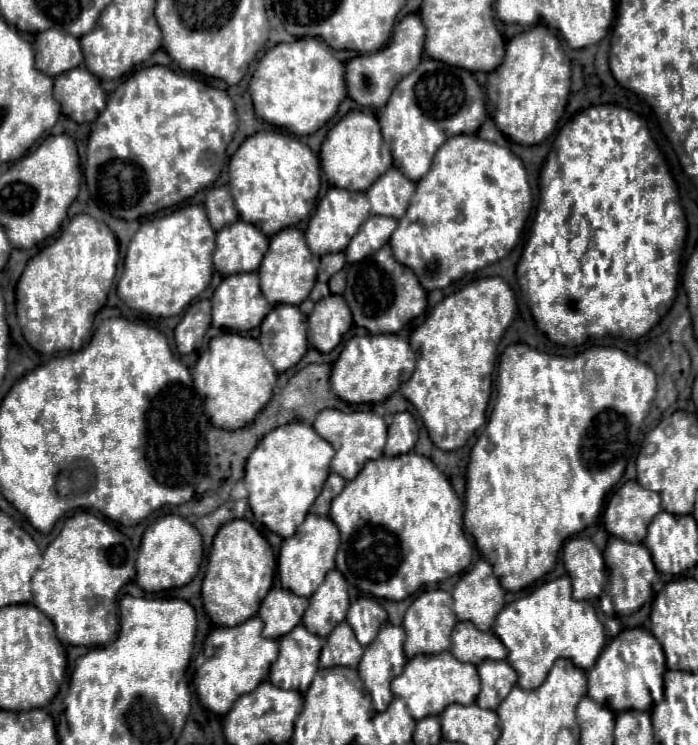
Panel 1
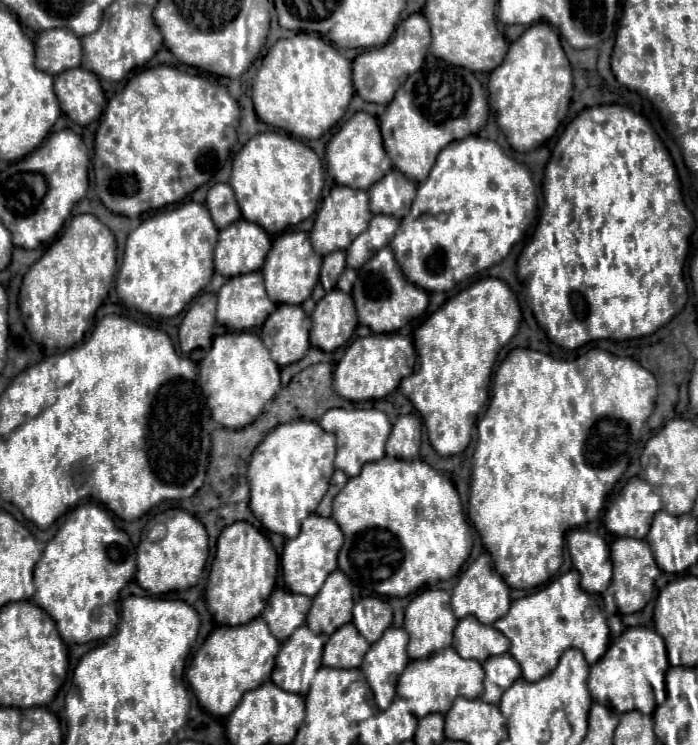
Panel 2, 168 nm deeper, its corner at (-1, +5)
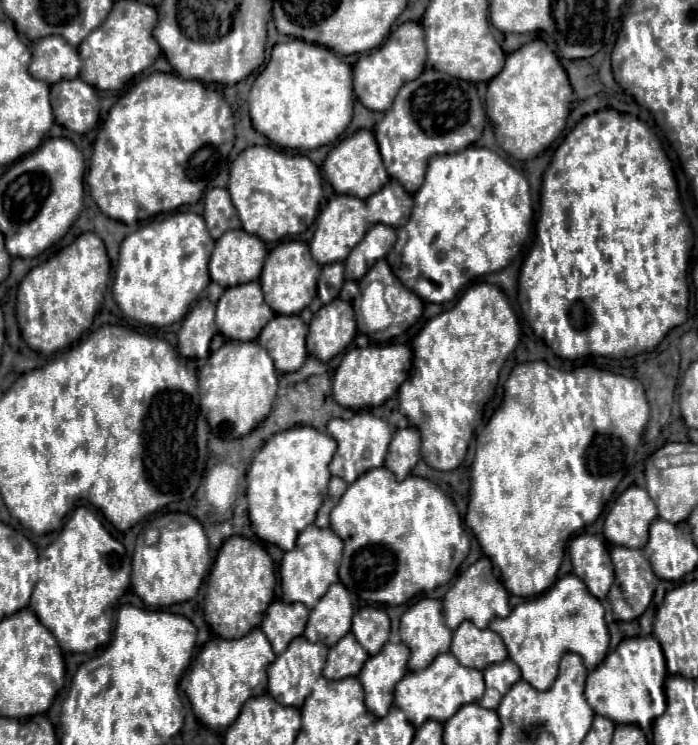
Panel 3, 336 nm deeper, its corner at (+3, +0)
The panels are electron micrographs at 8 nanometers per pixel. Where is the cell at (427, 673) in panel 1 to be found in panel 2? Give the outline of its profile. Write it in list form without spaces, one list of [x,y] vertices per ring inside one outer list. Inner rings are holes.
[[[444,648],[428,658],[410,660],[406,670],[398,678],[396,692],[400,698],[406,698],[410,702],[410,708],[414,710],[414,716],[419,721],[422,716],[432,712],[446,714],[446,710],[450,710],[450,702],[454,702],[456,696],[478,698],[482,694],[482,680],[484,670],[480,662],[460,658],[454,648]]]

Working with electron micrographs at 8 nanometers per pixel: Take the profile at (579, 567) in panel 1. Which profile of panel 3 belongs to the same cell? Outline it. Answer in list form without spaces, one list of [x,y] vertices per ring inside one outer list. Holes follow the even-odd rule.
[[[588,533],[576,535],[570,541],[570,559],[574,573],[586,583],[588,591],[598,599],[606,599],[614,581],[614,565],[602,537]]]

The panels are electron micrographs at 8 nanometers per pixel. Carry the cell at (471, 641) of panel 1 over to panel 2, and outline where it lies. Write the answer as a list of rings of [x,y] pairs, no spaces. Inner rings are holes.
[[[466,616],[458,622],[454,630],[452,646],[462,658],[474,658],[478,662],[484,662],[490,656],[508,652],[510,640],[494,626],[486,626],[474,616]]]

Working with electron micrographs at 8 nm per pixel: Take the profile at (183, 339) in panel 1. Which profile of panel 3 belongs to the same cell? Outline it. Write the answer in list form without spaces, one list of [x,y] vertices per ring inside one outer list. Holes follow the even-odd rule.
[[[206,297],[200,299],[178,331],[178,353],[188,359],[206,359],[210,355],[210,341],[216,333],[216,307]]]

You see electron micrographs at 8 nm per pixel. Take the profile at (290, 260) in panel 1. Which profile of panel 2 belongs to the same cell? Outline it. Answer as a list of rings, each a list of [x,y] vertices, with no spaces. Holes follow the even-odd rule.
[[[288,230],[274,238],[272,250],[266,256],[266,262],[262,266],[264,286],[268,292],[268,298],[276,304],[302,304],[306,298],[310,298],[314,284],[318,282],[322,266],[322,256],[314,254],[310,246],[310,236],[302,230]]]

